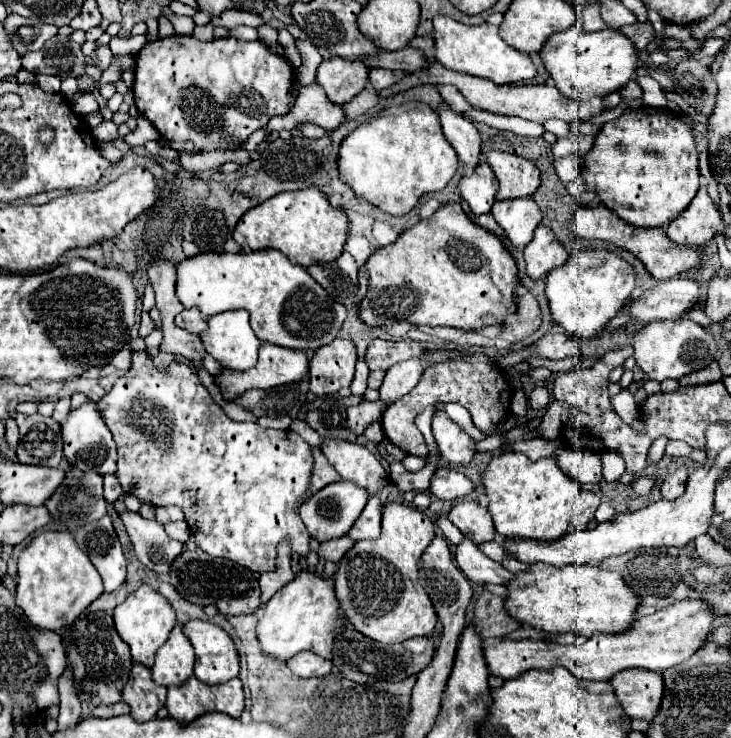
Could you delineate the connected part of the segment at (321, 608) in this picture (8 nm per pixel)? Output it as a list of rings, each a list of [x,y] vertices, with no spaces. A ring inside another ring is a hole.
[[[300,572],[260,610],[256,632],[262,650],[276,660],[286,662],[302,650],[310,650],[330,660],[334,638],[342,634],[342,626],[346,626],[346,618],[340,612],[338,598],[334,594],[334,578],[328,578],[324,574]]]

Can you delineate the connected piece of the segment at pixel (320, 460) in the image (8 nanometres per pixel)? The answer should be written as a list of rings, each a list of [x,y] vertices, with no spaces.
[[[312,448],[312,456],[314,456],[314,470],[312,470],[312,480],[310,480],[310,486],[308,486],[308,494],[314,494],[320,488],[324,488],[326,484],[340,480],[338,472],[334,470],[334,466],[330,466],[330,462],[326,460],[326,456],[322,454],[320,448]]]

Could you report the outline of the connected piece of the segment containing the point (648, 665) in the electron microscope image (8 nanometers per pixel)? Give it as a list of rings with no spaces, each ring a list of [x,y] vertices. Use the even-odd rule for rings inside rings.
[[[680,600],[672,606],[666,606],[650,616],[638,618],[632,630],[622,634],[594,634],[584,644],[554,644],[554,642],[534,642],[534,640],[500,640],[498,644],[484,644],[486,664],[490,674],[504,680],[516,678],[526,670],[546,670],[550,672],[556,666],[568,668],[576,678],[586,680],[610,680],[616,672],[628,668],[642,668],[664,672],[670,666],[676,666],[690,658],[702,644],[712,628],[712,608],[704,600]]]

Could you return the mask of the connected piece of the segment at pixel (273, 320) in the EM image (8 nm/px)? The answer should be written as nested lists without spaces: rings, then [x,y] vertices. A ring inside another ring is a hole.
[[[274,248],[236,254],[196,254],[192,258],[184,258],[178,264],[176,296],[184,304],[184,308],[198,308],[204,318],[244,308],[250,312],[252,330],[262,342],[270,342],[292,350],[318,350],[330,344],[346,320],[346,306],[334,302],[326,294],[326,290],[308,274],[304,266],[290,264],[288,258]]]

